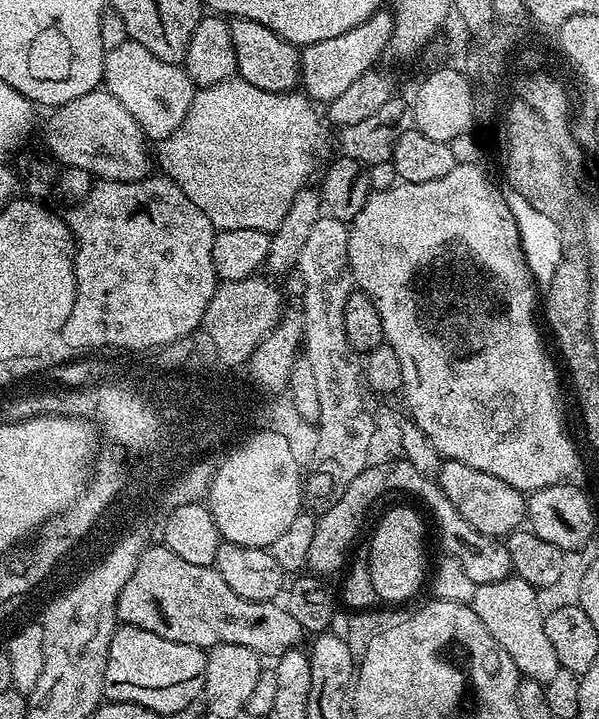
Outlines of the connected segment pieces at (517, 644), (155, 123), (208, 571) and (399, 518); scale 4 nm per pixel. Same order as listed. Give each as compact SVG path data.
M511 574L502 581L477 585L470 606L474 614L482 618L482 626L494 634L494 642L498 642L498 646L510 654L510 662L514 662L521 677L546 685L550 678L554 678L554 674L558 674L561 666L550 637L546 635L546 612L540 609L540 596L541 593L530 586L530 582Z
M133 40L122 42L122 46L105 52L102 84L107 92L118 98L118 102L122 102L122 106L126 106L126 111L152 142L163 142L170 134L174 134L174 130L186 118L198 91L181 65L154 58L146 46Z
M163 546L145 547L134 574L130 574L130 582L122 586L122 594L116 603L116 614L125 625L150 630L150 634L158 634L158 638L166 638L170 642L182 642L205 650L219 644L246 646L264 658L275 658L287 648L297 647L301 643L300 639L306 636L304 628L298 626L294 614L290 614L283 603L271 600L254 602L242 598L234 594L230 586L226 586L226 578L222 578L214 566L193 566L183 558L178 558L174 550Z
M392 508L388 513L385 514L384 517L381 518L380 521L376 524L376 529L372 532L372 545L366 549L366 555L368 557L368 561L370 562L370 579L374 581L374 590L376 591L376 599L377 601L383 602L383 600L389 600L389 605L392 606L400 606L400 603L403 600L408 600L412 595L415 594L416 591L420 588L420 583L425 583L426 580L426 572L424 576L424 524L420 521L420 516L415 512L412 508Z

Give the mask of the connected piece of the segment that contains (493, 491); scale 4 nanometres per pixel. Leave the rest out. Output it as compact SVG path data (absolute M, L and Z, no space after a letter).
M444 460L441 463L438 483L460 514L483 535L497 538L507 537L512 531L517 531L527 517L525 493L503 482L502 479L495 478L494 475L480 476L480 471L457 460Z

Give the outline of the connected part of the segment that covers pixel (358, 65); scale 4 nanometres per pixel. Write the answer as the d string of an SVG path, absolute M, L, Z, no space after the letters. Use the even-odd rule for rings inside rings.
M381 10L370 18L366 18L366 22L354 26L354 30L346 30L346 34L338 34L338 38L322 38L322 42L303 45L300 48L299 87L304 95L309 96L312 101L320 106L327 106L331 100L338 98L357 78L362 78L362 74L373 71L379 65L376 63L379 62L380 55L389 51L393 30L394 22L391 11Z

